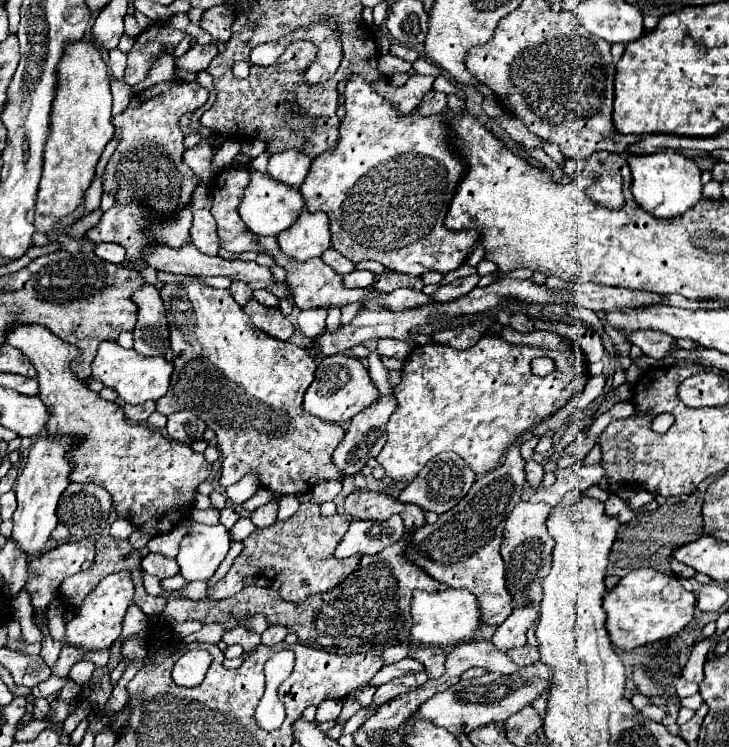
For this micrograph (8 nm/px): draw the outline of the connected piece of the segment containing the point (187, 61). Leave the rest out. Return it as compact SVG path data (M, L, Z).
M195 45L191 47L181 59L175 59L175 67L181 67L189 73L197 73L203 67L209 67L211 59L217 55L217 47L209 47L209 45Z

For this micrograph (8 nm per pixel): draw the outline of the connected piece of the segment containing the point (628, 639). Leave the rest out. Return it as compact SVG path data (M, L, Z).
M641 567L629 571L611 591L605 593L603 609L607 613L607 631L613 647L619 651L633 651L683 631L695 617L697 599L677 577L651 567Z

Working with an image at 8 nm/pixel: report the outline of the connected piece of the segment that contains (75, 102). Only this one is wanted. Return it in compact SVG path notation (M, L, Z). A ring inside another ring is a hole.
M91 39L65 43L65 55L57 65L57 95L49 119L49 139L43 151L43 175L37 195L35 229L49 235L61 217L73 213L95 177L95 165L113 137L109 69Z

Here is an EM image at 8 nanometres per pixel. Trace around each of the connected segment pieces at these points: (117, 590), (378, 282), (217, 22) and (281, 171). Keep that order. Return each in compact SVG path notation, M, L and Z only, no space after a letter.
M119 571L119 573L107 575L101 581L101 585L85 597L85 603L81 605L81 609L73 619L66 623L65 643L79 647L83 651L111 647L113 641L121 635L121 619L131 603L133 603L131 573Z
M389 273L389 275L375 275L373 279L373 289L375 291L395 291L399 287L409 287L415 291L423 289L423 281L421 277L411 277L411 275L403 275L403 273Z
M217 5L217 7L203 11L199 25L211 37L215 37L219 41L229 41L233 21L235 21L235 13L231 9L225 9L225 5Z
M293 149L293 151L283 151L283 153L273 155L269 159L267 173L273 179L281 183L289 183L291 187L299 189L309 173L309 167L311 167L311 157L305 155L303 151Z

